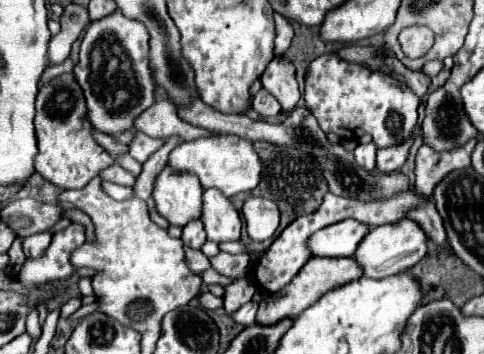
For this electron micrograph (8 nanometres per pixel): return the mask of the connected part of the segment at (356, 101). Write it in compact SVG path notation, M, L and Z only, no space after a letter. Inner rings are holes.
M320 55L308 65L304 77L304 103L318 119L326 133L340 137L340 129L351 131L355 137L372 135L378 149L398 145L410 137L418 119L418 95L402 81L386 75L384 71L370 71L354 63L338 59L338 55Z

